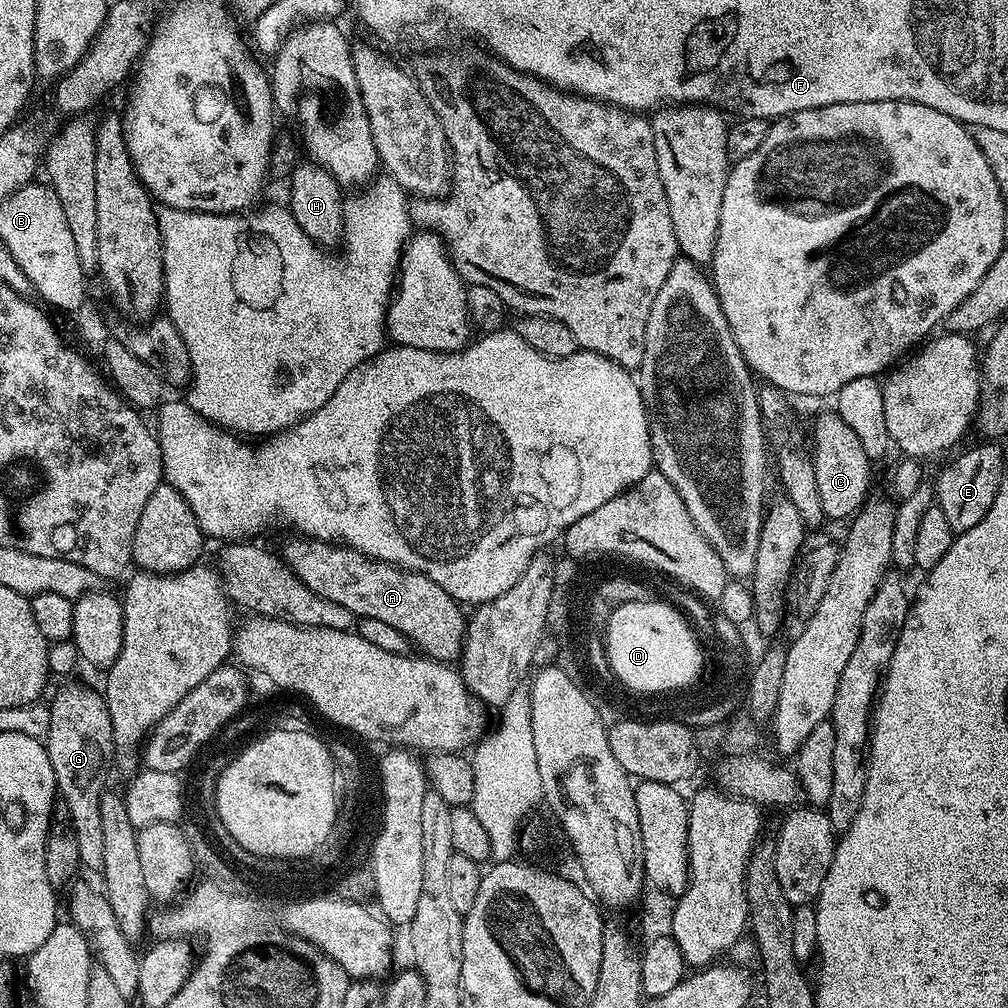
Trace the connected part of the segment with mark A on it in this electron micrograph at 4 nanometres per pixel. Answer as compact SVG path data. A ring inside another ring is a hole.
M296 538L285 546L282 559L322 598L346 606L353 617L378 618L402 630L409 645L416 644L425 657L441 662L456 662L464 651L466 612L458 601L446 594L438 582L430 582L421 572L409 572L381 560L370 558L343 542L329 542L315 538Z

